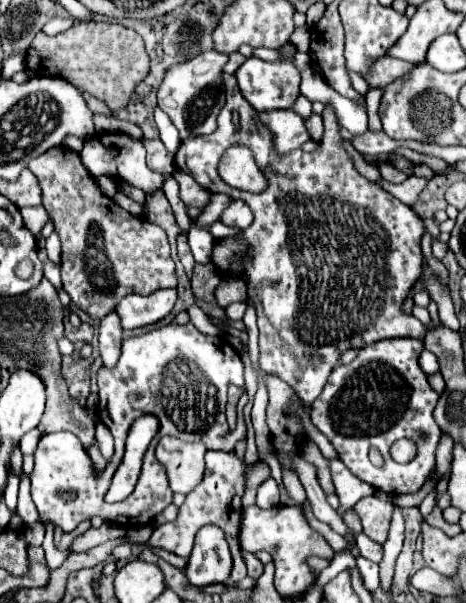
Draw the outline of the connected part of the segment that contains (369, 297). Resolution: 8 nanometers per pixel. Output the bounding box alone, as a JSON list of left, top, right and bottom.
[176,74,426,412]

